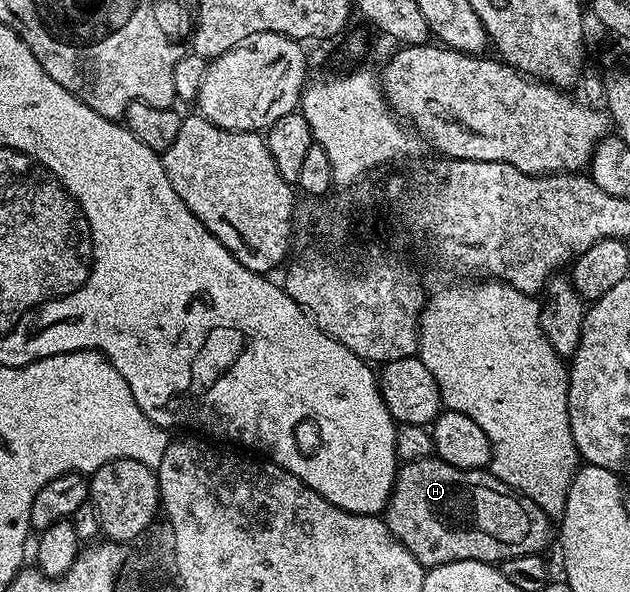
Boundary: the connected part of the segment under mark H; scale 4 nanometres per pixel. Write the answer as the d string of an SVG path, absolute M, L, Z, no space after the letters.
M420 458L414 462L404 463L398 469L393 491L389 494L383 517L389 530L426 568L451 564L455 560L475 560L500 564L524 554L544 551L549 542L549 525L551 519L524 494L512 490L503 484L488 469L464 470L442 462L440 458Z

